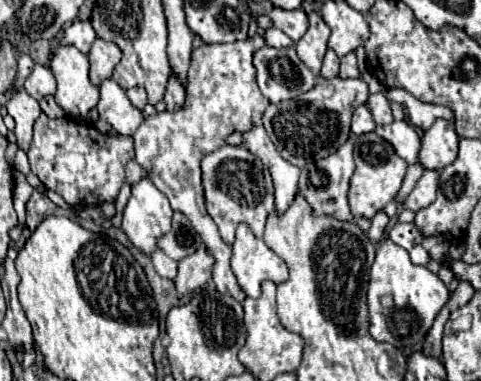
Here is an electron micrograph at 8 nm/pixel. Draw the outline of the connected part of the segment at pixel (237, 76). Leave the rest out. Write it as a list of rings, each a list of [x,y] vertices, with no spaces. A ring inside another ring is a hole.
[[[256,34],[232,44],[202,44],[194,48],[188,68],[186,100],[182,108],[178,108],[176,112],[166,110],[148,116],[132,136],[136,146],[136,162],[146,170],[146,176],[154,182],[154,186],[170,200],[172,210],[178,210],[190,218],[192,226],[202,236],[202,242],[216,258],[216,290],[222,294],[230,294],[232,298],[238,298],[238,302],[244,302],[246,294],[238,286],[236,276],[230,268],[232,248],[222,242],[216,224],[204,208],[200,162],[206,154],[224,146],[226,138],[232,132],[246,132],[250,130],[250,126],[262,124],[262,114],[270,102],[258,90],[256,68],[252,64],[254,52],[262,46],[266,46],[266,42],[260,34]]]

